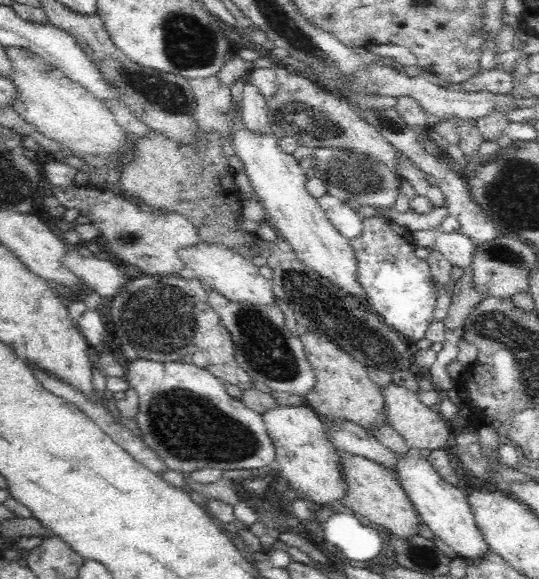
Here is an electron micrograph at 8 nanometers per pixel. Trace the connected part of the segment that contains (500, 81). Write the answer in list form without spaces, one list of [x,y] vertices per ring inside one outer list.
[[[493,67],[489,70],[480,69],[480,71],[471,76],[471,78],[457,83],[454,87],[456,90],[469,92],[489,91],[492,93],[510,94],[513,85],[511,73]]]

